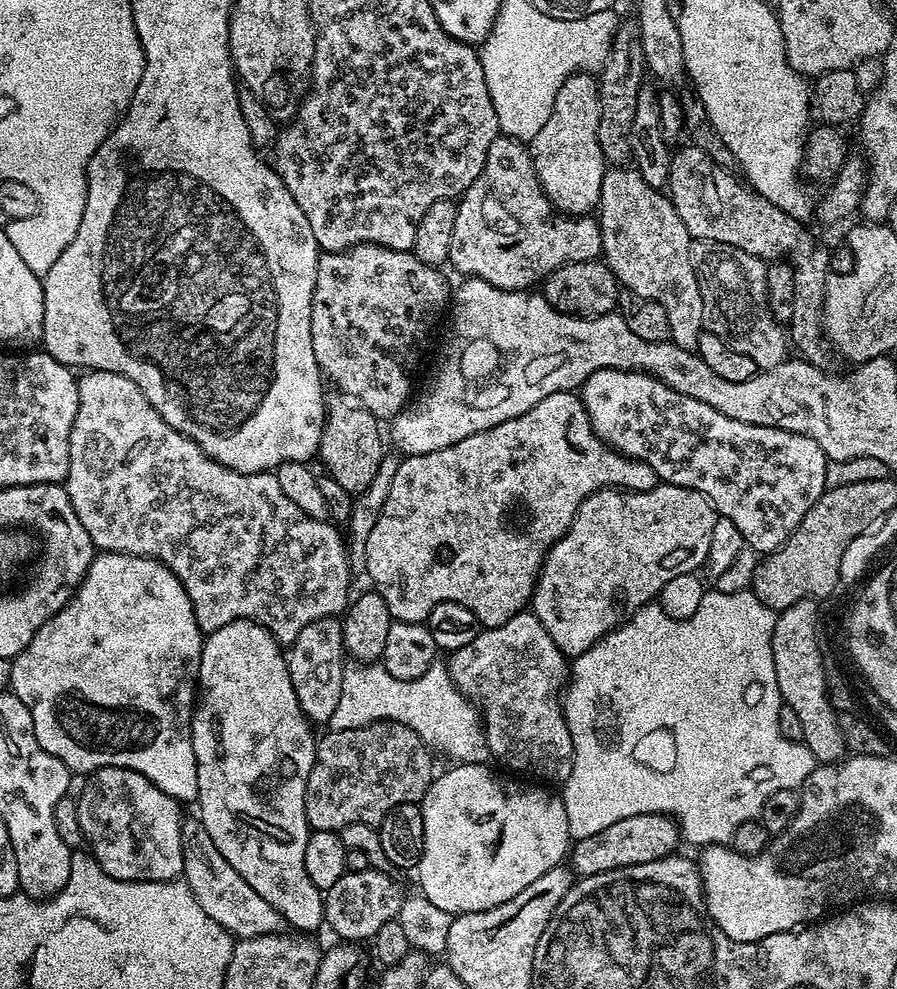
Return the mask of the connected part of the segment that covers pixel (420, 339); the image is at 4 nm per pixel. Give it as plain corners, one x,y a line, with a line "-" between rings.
355,244
353,248
348,248
345,252
324,252
318,262
318,274
316,275
316,285
314,286
314,298
312,299
312,309
310,310
310,338
314,342
314,358
318,362
321,373
333,380
335,387
339,391
350,394
370,410
377,420
381,422
391,421
409,403
412,392
412,375
416,372
416,367
420,364
420,351
424,348
424,343
428,340
428,335
432,332
432,327
436,324
436,319
440,315
445,315
446,305
450,300
450,284
443,276
440,268
431,268
419,260
411,252
399,252
383,248
377,244

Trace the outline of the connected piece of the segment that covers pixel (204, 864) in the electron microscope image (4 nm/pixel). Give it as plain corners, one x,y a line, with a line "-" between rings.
199,818
185,819
182,823
182,854
184,855
184,870
182,879
190,886
194,898
198,898
198,906
206,910
214,922
227,930
233,938
249,940
259,936
271,936
281,931
282,917
280,913
261,898
256,891
218,854
218,846
214,846
214,838
206,834
206,826

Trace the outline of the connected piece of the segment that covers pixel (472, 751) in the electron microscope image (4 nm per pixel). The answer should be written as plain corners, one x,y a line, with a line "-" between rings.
380,662
349,663
344,669
344,677
342,678
342,695
338,698
338,706
334,709
334,714
330,714
327,727
331,731
337,732
338,730
361,728
367,724
377,724
380,720
392,720
395,724
406,725
407,728
419,734
422,742
427,744
433,753
439,754
441,752
442,755
449,756
452,762
485,763
488,739
484,737
482,717
476,705
457,690
456,683
453,682
452,676
443,663
432,664
430,670
426,670
426,674
422,674
422,678
414,678
413,680
394,678

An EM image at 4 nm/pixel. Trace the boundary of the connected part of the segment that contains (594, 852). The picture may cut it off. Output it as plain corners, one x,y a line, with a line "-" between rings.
657,812
634,814
634,818
622,818
622,822
614,822
614,826
606,826
606,830
590,838
575,841
570,848
570,868
577,877
593,876
606,870
654,862
663,856
671,856
679,849
676,848
679,844
682,844
680,827
672,817

